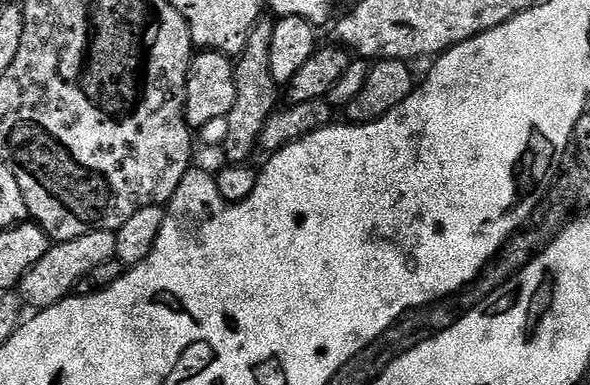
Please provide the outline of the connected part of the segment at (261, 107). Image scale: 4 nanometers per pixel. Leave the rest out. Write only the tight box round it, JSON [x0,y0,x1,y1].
[222,16,282,164]

